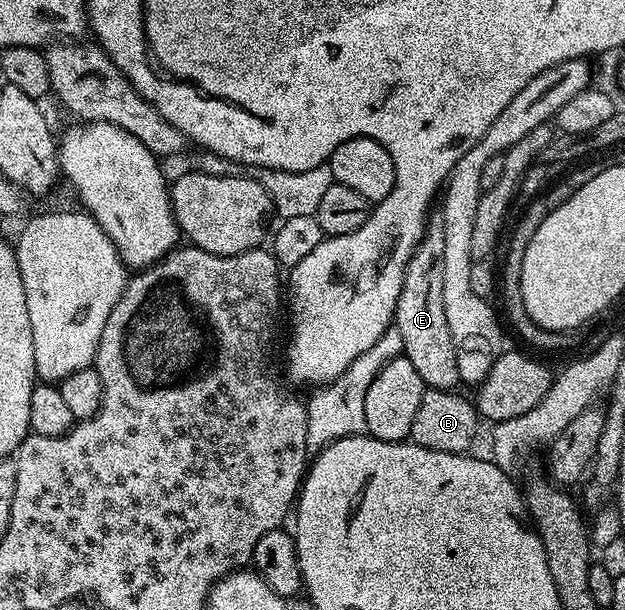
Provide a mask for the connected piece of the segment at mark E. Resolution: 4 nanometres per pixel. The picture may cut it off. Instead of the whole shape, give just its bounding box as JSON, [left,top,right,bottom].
[394,215,460,389]

